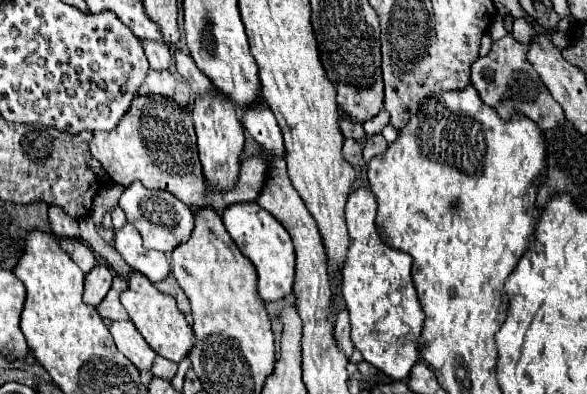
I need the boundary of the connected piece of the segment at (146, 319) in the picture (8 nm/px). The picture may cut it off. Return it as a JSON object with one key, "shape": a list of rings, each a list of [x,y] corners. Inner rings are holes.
{"shape":[[[131,271],[127,277],[127,289],[121,293],[121,303],[129,313],[129,319],[135,323],[143,339],[155,349],[157,355],[171,359],[175,363],[181,361],[193,347],[193,329],[185,321],[185,315],[179,313],[175,299],[171,295],[161,293],[147,277],[143,277],[139,271]]]}

